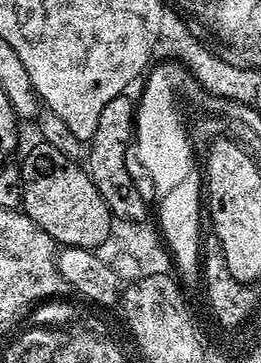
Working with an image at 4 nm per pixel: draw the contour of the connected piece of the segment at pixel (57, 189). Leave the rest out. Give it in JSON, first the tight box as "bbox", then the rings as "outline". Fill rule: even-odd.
{"bbox":[20,143,110,250],"outline":[[[37,143],[20,161],[23,213],[44,227],[59,246],[97,250],[110,237],[110,208],[104,203],[89,172],[77,160],[62,155],[55,147]]]}

